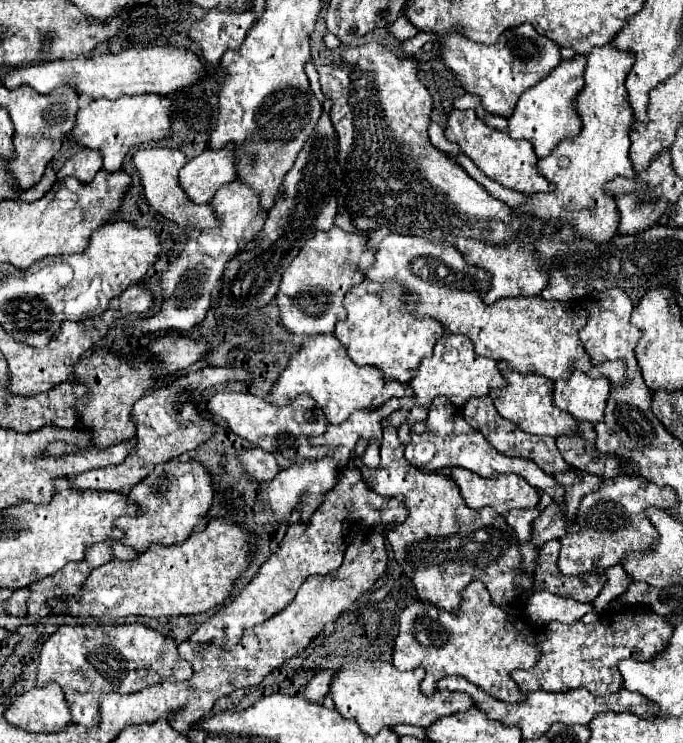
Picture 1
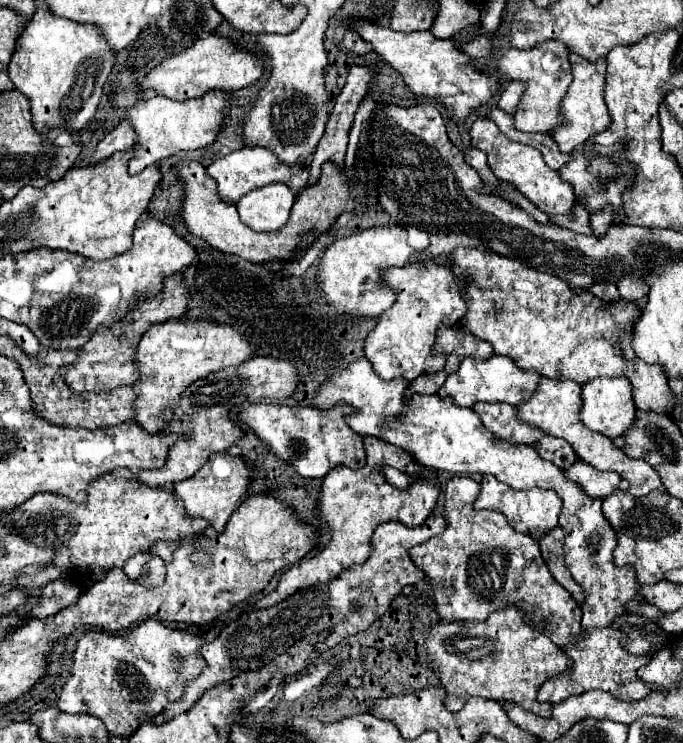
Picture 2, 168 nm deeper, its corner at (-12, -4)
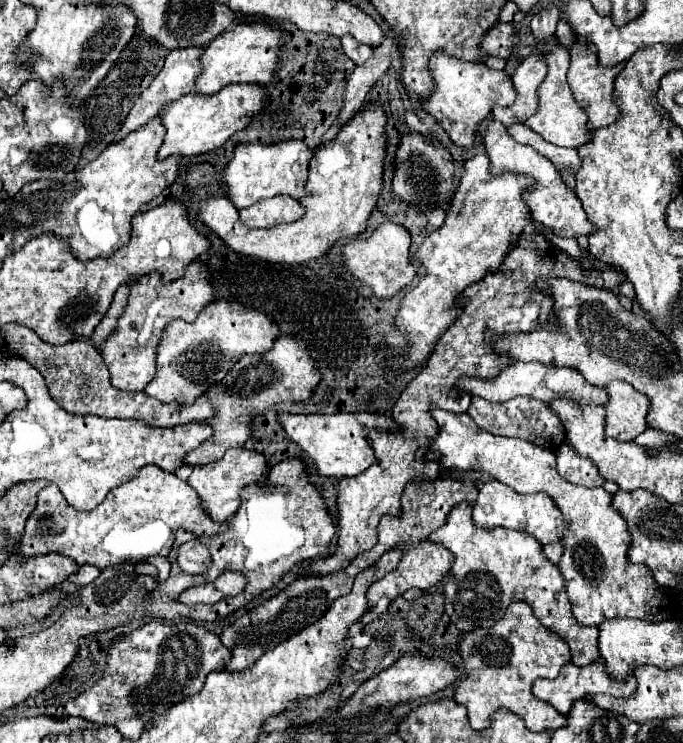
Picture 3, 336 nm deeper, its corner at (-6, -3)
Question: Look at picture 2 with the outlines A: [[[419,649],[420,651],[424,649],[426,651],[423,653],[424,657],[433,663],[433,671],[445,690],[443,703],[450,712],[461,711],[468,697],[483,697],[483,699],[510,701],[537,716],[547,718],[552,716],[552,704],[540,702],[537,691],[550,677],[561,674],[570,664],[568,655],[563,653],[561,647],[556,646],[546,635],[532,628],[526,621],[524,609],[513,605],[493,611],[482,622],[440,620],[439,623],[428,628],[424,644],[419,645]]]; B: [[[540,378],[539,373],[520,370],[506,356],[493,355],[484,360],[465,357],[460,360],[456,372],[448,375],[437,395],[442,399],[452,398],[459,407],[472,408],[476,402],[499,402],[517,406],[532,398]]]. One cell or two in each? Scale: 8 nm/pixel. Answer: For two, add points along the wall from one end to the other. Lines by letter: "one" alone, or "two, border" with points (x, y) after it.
A: one
B: one

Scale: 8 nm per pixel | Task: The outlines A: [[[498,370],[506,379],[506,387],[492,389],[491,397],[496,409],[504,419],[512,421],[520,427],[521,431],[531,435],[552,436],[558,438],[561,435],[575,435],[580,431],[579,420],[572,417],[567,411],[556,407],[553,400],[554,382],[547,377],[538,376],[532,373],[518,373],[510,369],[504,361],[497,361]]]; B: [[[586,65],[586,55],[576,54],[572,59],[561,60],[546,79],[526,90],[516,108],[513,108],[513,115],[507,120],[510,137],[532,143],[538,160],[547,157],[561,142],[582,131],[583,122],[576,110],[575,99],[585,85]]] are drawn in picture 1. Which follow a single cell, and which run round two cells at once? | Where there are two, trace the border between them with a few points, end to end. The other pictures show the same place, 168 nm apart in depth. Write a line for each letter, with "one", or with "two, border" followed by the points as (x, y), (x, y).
A: one
B: one

